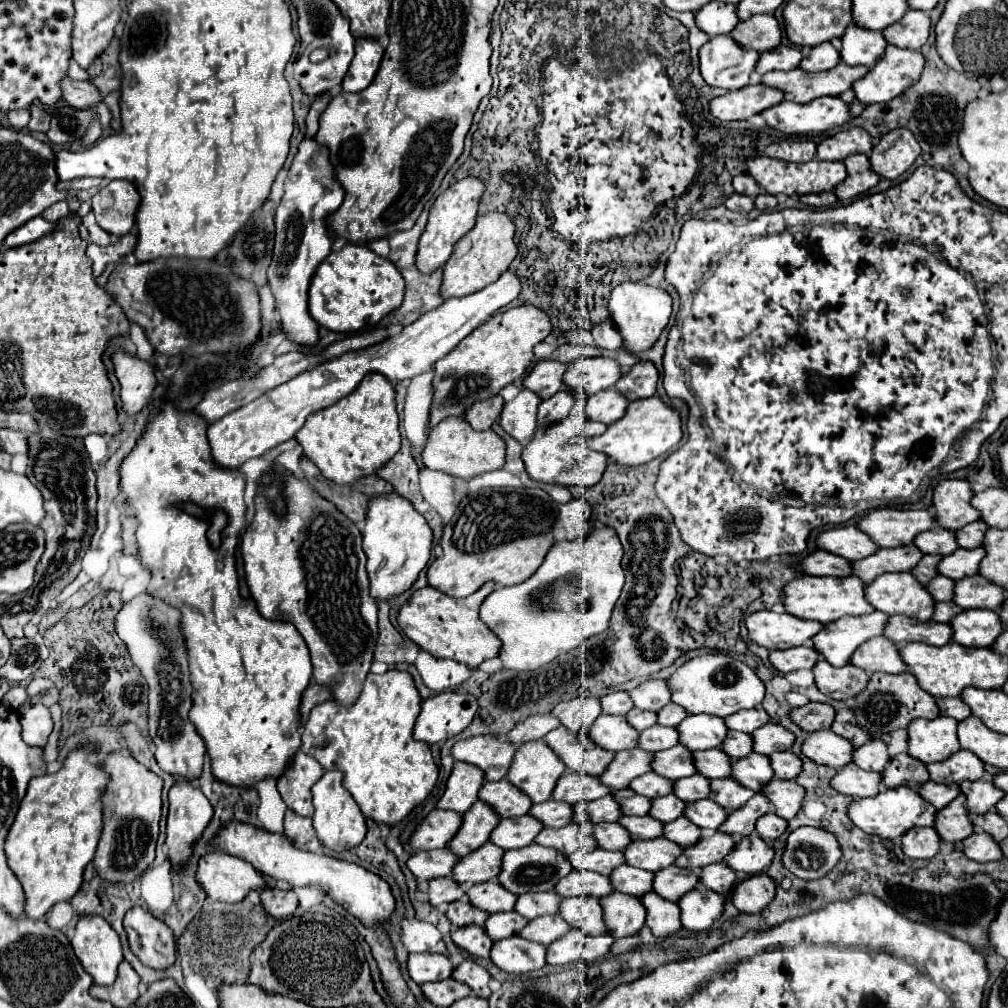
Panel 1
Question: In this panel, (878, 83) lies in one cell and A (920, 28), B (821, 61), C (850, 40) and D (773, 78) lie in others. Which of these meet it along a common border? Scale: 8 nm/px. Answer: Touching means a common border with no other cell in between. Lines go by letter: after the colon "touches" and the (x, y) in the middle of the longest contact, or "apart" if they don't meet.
A: touches (902, 48)
B: apart
C: touches (879, 58)
D: touches (859, 78)

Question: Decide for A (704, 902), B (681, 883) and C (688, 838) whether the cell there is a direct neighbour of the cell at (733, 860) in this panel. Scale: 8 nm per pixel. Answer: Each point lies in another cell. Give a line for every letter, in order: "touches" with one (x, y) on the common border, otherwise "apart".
A: apart
B: apart
C: apart

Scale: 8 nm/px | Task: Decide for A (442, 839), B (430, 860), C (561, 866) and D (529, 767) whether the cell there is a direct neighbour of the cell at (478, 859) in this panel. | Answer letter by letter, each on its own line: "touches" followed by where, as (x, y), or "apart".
A: apart
B: touches (454, 867)
C: touches (501, 863)
D: apart

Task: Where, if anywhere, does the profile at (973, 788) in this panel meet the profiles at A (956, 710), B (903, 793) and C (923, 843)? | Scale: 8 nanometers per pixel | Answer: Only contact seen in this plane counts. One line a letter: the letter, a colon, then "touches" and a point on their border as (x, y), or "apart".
A: apart
B: apart
C: apart

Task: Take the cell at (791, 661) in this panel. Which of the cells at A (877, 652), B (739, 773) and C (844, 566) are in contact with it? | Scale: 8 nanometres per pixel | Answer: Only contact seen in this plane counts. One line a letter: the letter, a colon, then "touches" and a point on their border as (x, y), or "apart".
A: apart
B: apart
C: apart

